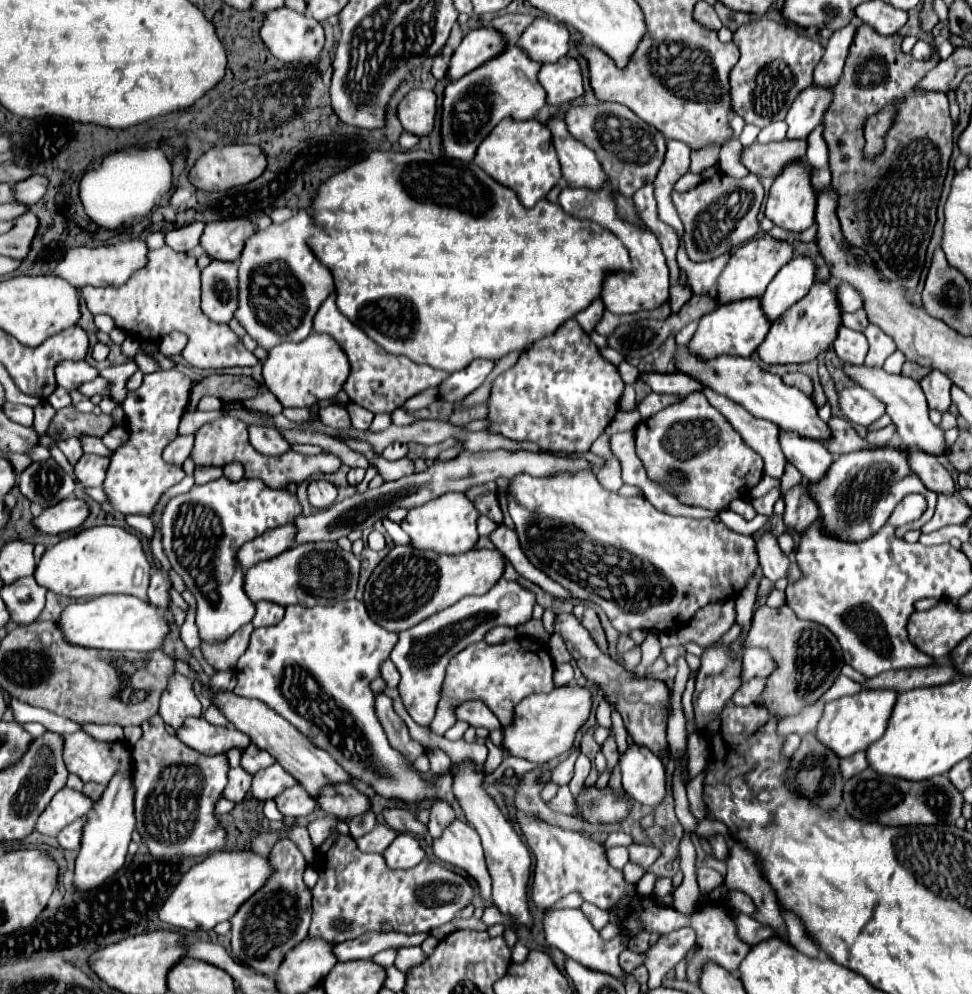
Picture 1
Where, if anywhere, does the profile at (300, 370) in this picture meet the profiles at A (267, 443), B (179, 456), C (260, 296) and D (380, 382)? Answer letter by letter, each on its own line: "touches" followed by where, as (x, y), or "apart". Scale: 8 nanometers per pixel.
A: apart
B: apart
C: touches (290, 341)
D: touches (342, 350)

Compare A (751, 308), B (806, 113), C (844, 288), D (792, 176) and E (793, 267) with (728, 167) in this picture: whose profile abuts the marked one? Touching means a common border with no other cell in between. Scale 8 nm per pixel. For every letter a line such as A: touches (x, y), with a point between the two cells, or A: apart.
A: apart
B: apart
C: apart
D: apart
E: apart

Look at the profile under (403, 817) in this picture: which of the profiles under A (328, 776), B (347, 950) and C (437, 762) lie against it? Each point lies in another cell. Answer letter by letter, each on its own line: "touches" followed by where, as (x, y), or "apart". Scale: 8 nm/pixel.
A: apart
B: apart
C: apart

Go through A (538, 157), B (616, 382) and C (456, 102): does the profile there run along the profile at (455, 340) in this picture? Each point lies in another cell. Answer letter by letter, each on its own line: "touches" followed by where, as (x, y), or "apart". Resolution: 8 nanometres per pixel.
A: touches (505, 186)
B: touches (548, 334)
C: touches (457, 158)

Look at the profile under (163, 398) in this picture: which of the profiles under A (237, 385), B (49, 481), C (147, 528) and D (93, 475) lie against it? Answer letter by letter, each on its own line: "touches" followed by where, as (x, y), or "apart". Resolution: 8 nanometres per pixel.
A: touches (189, 399)
B: apart
C: touches (137, 515)
D: touches (105, 472)

